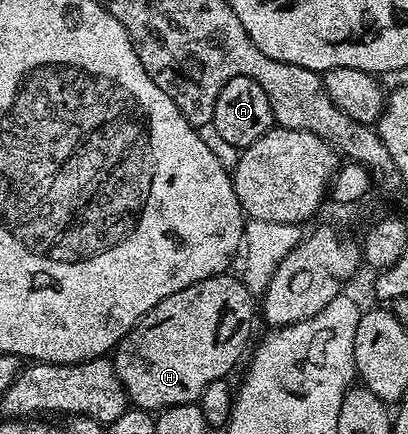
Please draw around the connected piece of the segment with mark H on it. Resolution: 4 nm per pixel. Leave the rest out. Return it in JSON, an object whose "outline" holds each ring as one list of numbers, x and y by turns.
{"outline":[[232,273,206,277,178,293,170,293,150,309,121,337,111,356,112,367,122,381,129,404,141,411,159,413,174,405,200,400,210,381,228,379,236,362,243,360,244,346,252,335,252,295,248,287]]}

